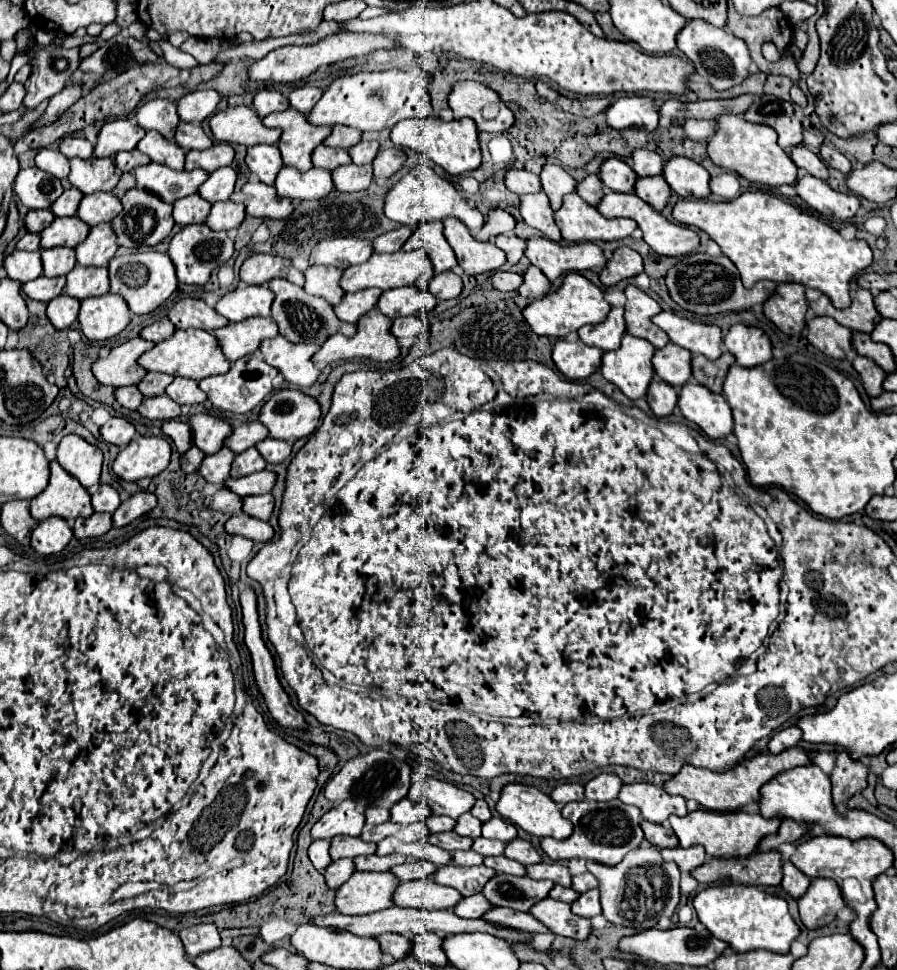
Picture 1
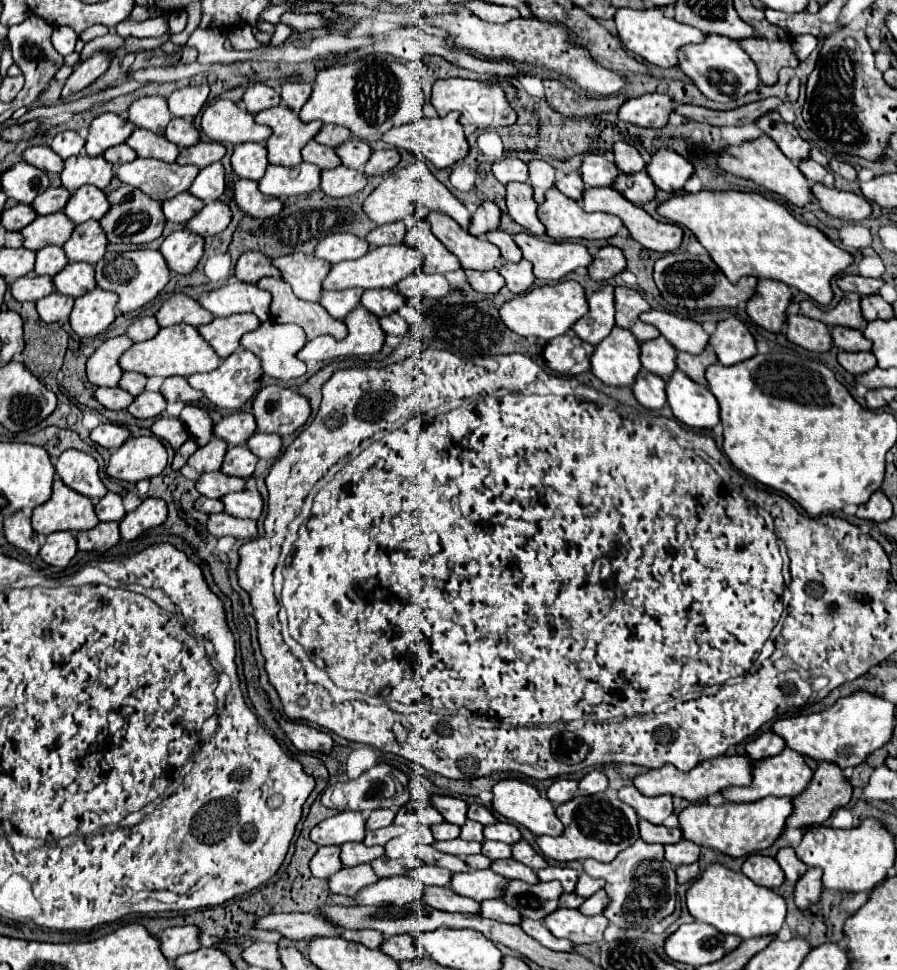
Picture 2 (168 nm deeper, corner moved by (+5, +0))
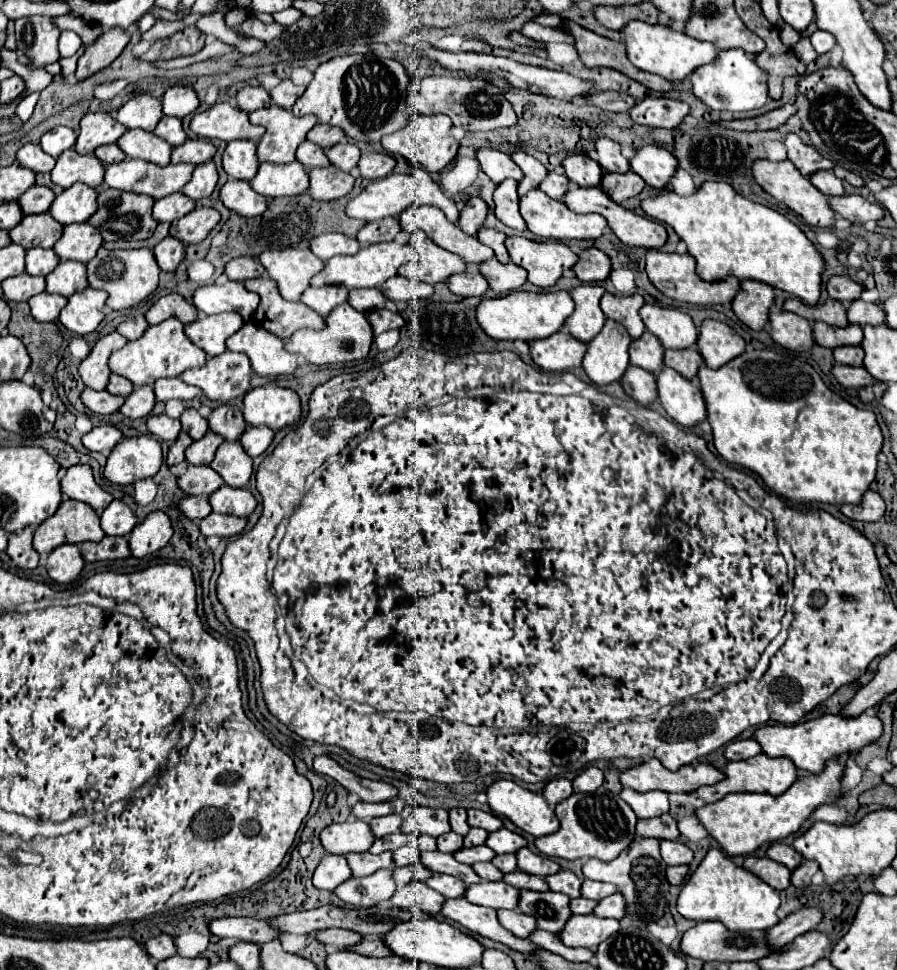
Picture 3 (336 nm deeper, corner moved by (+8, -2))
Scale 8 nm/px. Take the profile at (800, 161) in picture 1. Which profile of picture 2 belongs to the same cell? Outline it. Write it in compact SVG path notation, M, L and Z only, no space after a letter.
M803 159L803 161L799 161L799 171L809 179L809 181L813 181L813 183L823 183L823 185L827 185L827 187L833 187L833 175L825 169L825 167L821 167L819 163L815 163L813 159Z

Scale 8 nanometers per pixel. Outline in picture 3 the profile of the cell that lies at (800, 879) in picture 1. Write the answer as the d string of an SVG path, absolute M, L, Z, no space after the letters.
M774 843L774 845L770 845L770 849L766 851L766 855L770 859L786 865L790 871L794 871L794 867L798 867L802 863L802 855L794 847L790 847L786 843Z

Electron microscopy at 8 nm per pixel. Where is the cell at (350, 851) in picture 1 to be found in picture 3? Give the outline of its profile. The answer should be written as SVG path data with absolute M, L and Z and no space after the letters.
M360 853L360 855L346 855L348 865L352 867L354 877L366 877L376 873L378 869L388 869L392 867L392 853L380 853L380 855L372 855L372 853Z

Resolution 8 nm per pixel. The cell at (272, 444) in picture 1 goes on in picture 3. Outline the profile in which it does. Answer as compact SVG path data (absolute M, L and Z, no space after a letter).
M260 425L260 427L248 427L242 435L240 435L240 445L244 447L244 451L250 455L250 457L258 457L262 455L268 445L272 443L272 437L274 437L274 431L266 425Z

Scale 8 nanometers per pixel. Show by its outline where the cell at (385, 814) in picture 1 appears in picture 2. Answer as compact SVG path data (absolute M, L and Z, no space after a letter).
M375 809L371 811L369 819L367 819L367 829L381 829L393 823L395 813L391 809Z

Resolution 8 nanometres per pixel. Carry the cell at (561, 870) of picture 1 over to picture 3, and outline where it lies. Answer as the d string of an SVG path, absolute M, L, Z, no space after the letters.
M558 871L556 875L548 875L546 877L548 885L552 891L560 891L560 893L566 893L570 897L580 897L580 887L582 887L582 881L572 873L572 871Z

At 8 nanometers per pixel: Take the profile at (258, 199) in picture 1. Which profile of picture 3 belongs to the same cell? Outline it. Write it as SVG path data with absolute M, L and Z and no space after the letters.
M226 181L220 189L220 201L234 213L242 217L262 215L268 207L266 197L256 193L248 181Z

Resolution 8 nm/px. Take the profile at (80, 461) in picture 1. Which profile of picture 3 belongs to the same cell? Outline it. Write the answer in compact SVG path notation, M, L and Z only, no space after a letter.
M88 465L70 467L66 477L62 479L62 491L70 499L88 503L96 511L102 511L112 503L112 495L96 485L92 469Z

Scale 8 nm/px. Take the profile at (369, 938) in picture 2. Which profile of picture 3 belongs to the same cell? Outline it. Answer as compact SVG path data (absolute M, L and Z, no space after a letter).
M324 929L316 931L316 939L324 943L328 949L344 949L356 945L356 941L360 941L362 935L348 929Z

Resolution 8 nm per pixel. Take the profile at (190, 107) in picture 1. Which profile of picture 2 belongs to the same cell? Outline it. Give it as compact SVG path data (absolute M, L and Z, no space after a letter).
M209 85L183 87L171 93L171 97L167 99L167 105L173 117L193 119L203 109L207 97L209 97Z

